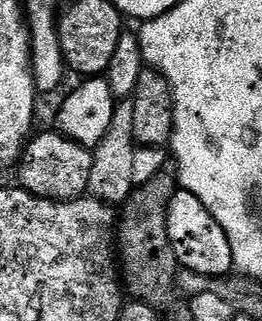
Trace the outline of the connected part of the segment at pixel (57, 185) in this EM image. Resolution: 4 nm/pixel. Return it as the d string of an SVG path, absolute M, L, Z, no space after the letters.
M51 129L44 135L36 134L23 150L23 158L17 164L19 171L18 186L25 191L32 191L42 199L78 199L89 191L89 177L93 169L93 155L88 148L74 143L58 130Z

